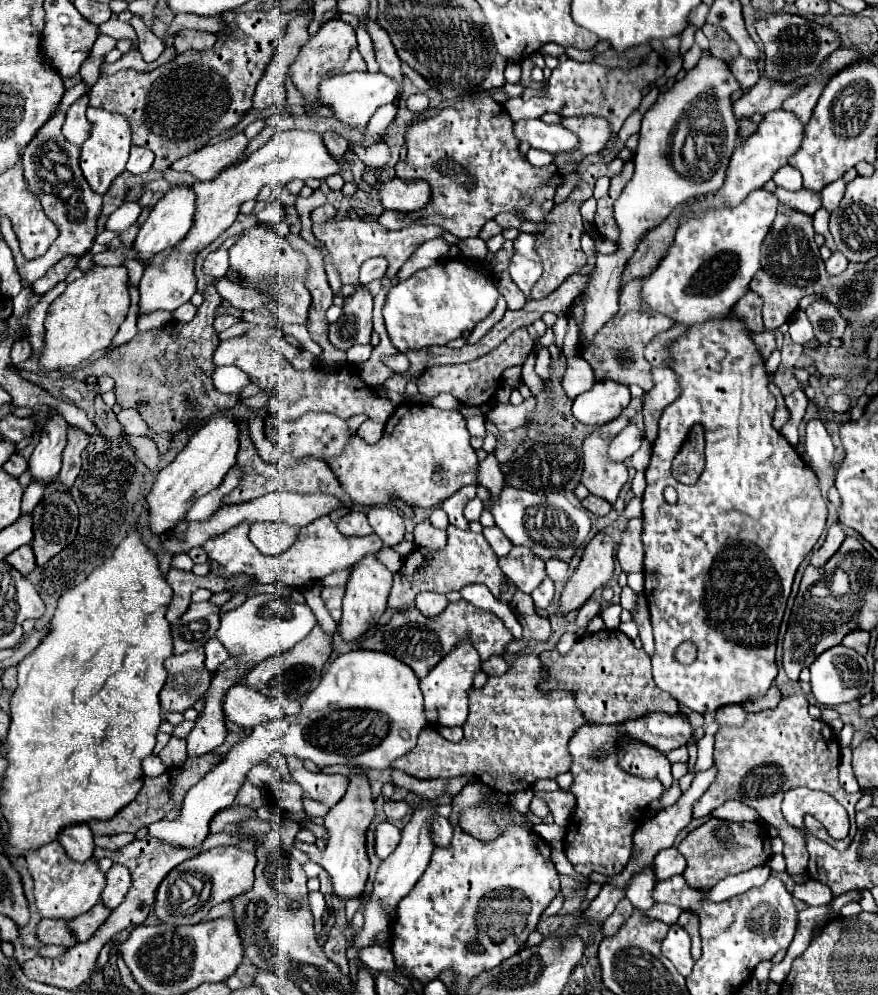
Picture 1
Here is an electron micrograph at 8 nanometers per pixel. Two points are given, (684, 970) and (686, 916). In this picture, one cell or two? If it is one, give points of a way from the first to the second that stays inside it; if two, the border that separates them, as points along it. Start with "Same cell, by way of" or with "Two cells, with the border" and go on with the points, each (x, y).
Two cells, with the border (677, 923), (680, 927), (683, 927), (687, 931), (687, 934), (689, 934), (690, 936), (692, 944), (691, 952), (694, 961)

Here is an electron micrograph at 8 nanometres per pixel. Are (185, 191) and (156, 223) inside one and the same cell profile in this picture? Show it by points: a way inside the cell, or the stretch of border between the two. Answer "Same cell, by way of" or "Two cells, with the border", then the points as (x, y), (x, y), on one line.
Same cell, by way of (161, 223)

